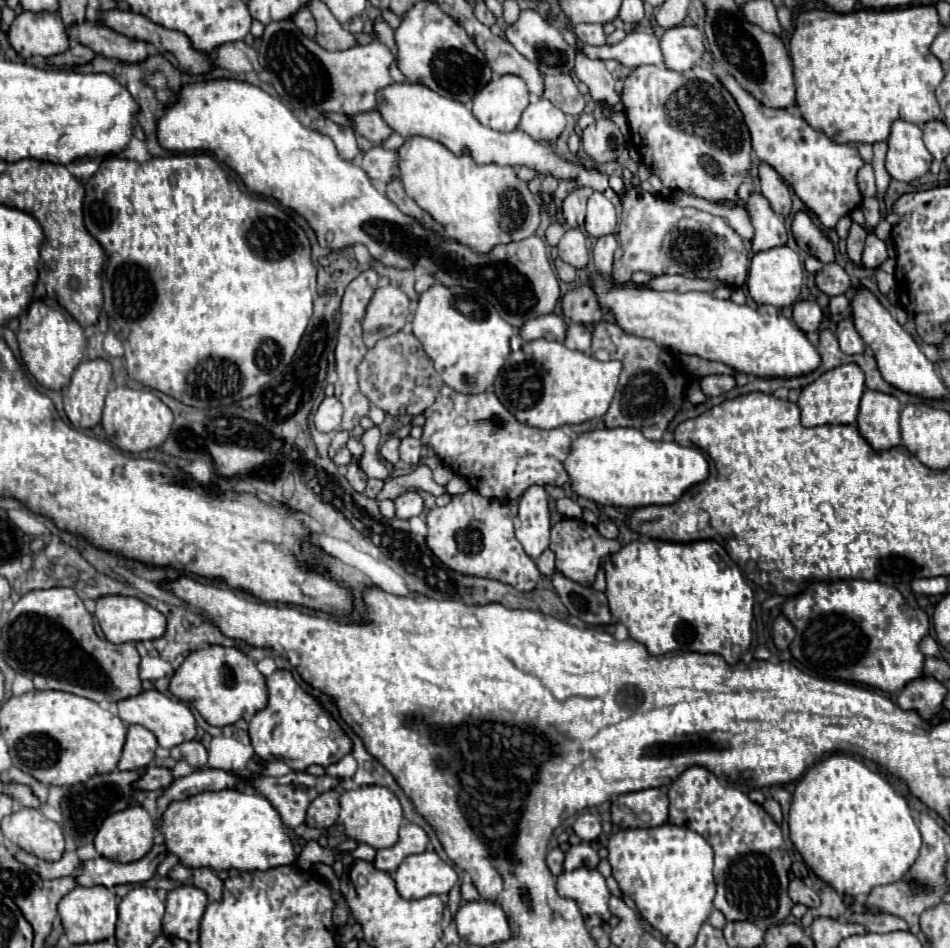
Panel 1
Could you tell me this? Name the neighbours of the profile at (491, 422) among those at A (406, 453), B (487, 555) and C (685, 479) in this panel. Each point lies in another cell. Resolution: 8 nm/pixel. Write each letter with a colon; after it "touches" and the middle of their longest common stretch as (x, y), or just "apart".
A: touches (421, 446)
B: touches (486, 496)
C: touches (565, 458)

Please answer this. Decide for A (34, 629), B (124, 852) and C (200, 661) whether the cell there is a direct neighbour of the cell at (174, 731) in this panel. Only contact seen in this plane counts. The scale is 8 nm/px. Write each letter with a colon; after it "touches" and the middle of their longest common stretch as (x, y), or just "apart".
A: touches (128, 696)
B: apart
C: touches (186, 703)

